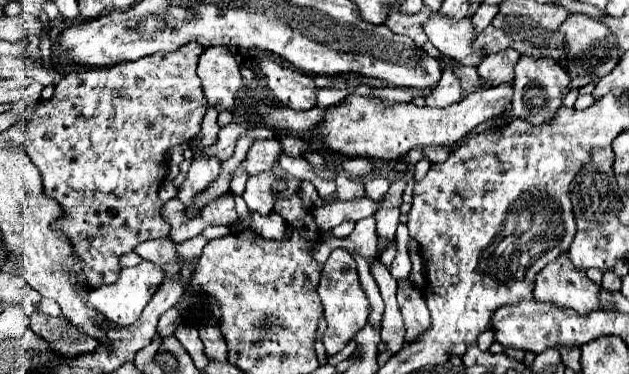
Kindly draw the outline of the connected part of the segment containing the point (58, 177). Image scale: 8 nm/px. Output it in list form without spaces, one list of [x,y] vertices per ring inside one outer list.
[[[189,43],[173,53],[153,53],[145,59],[117,63],[113,67],[73,71],[57,83],[51,99],[41,99],[29,109],[27,123],[17,122],[21,131],[27,131],[27,153],[43,175],[45,195],[57,199],[65,213],[69,213],[61,221],[61,229],[65,229],[75,253],[83,259],[83,273],[93,289],[117,279],[119,257],[133,251],[137,243],[169,235],[169,225],[159,213],[163,201],[157,191],[167,177],[165,151],[193,139],[209,107],[197,75],[197,61],[203,51],[199,43]]]

